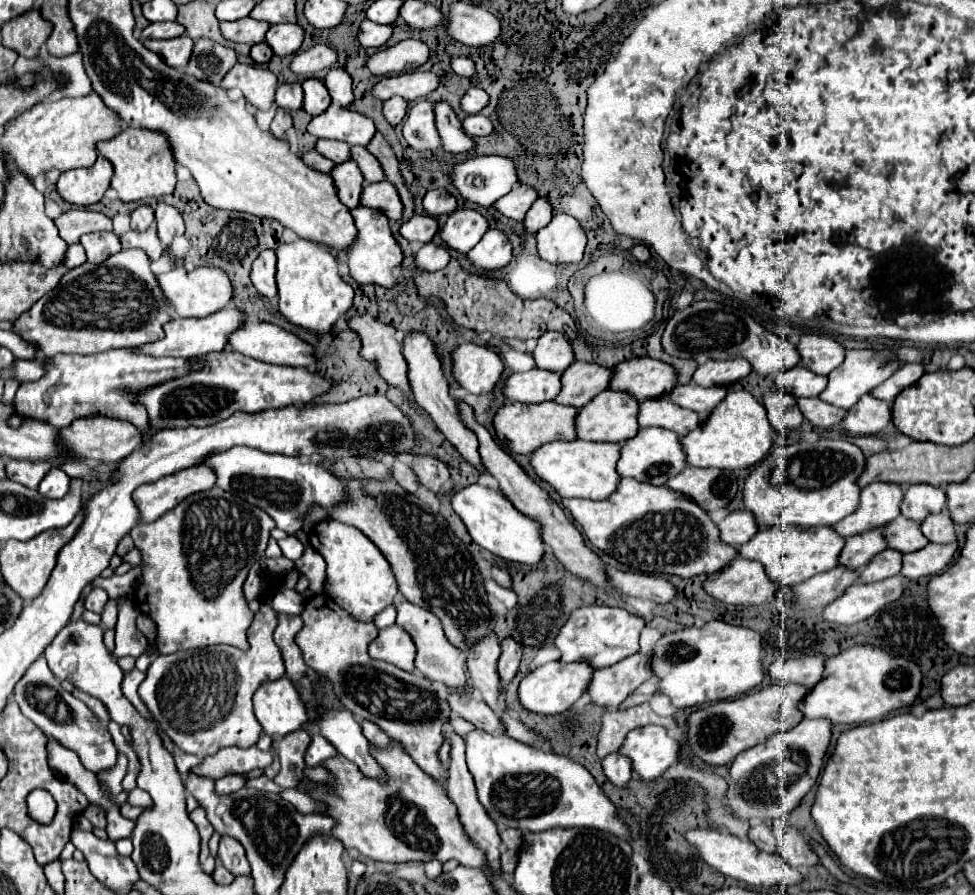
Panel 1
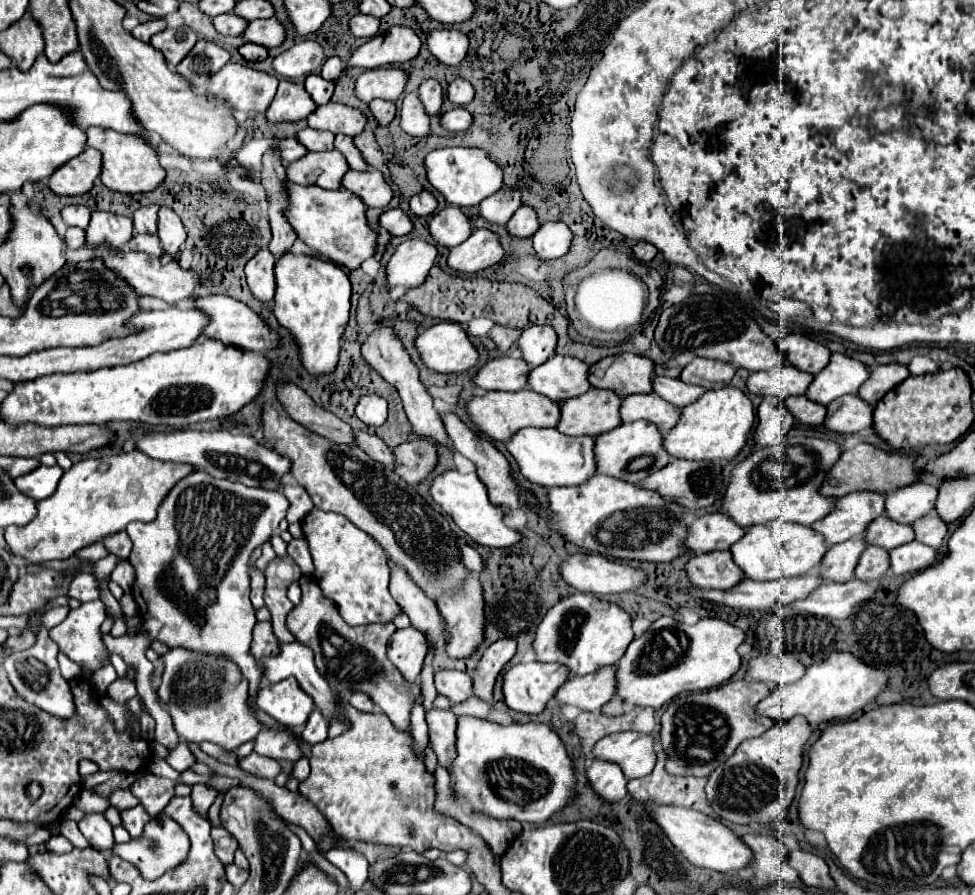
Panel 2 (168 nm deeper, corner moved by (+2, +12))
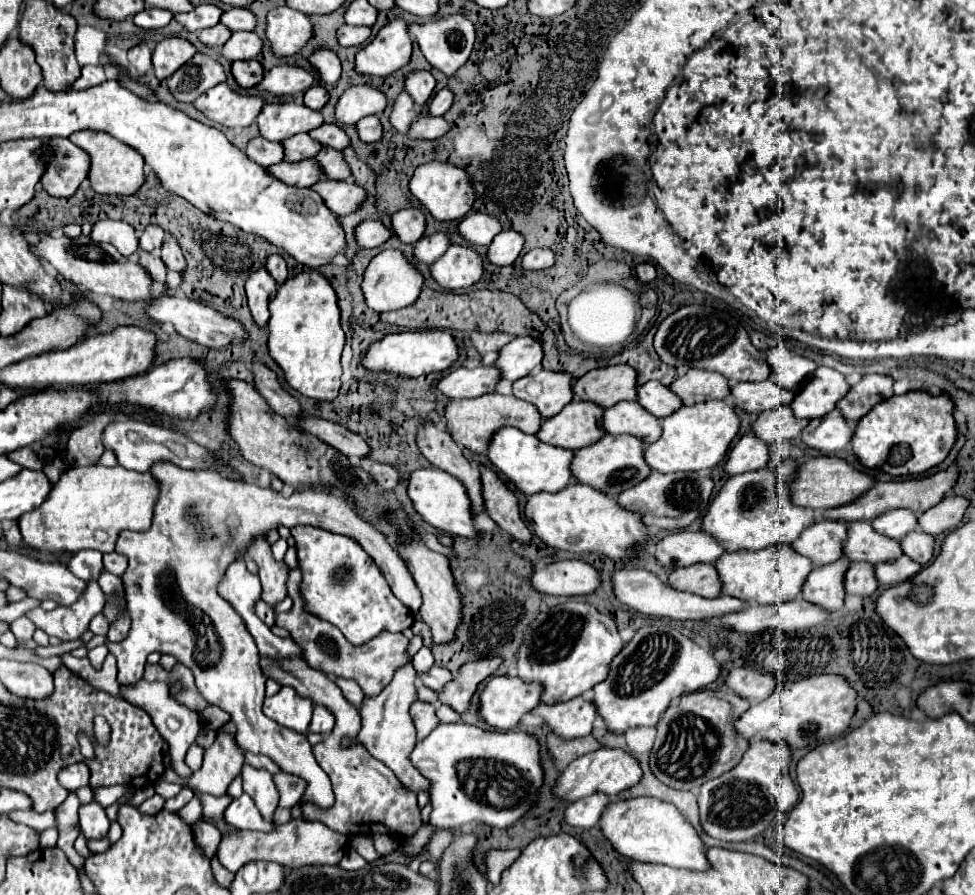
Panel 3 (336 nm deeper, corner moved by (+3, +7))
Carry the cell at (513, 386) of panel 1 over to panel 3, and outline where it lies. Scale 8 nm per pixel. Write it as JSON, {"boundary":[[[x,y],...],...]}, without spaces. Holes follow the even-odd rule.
{"boundary":[[[476,367],[476,369],[454,369],[444,379],[440,379],[438,389],[450,399],[470,399],[486,393],[494,393],[502,373],[496,367]]]}

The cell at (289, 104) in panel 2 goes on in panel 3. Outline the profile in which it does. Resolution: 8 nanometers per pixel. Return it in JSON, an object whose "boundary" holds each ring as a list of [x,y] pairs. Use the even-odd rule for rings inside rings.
{"boundary":[[[274,101],[266,103],[256,117],[260,135],[268,141],[284,141],[296,133],[308,133],[322,125],[322,113],[306,107],[300,101]]]}

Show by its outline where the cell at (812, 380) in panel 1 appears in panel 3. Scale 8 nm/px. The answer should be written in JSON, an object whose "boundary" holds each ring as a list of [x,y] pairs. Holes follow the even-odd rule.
{"boundary":[[[766,379],[762,383],[738,383],[732,389],[732,397],[740,409],[746,409],[748,413],[762,413],[778,405],[790,405],[794,393],[790,389],[782,389],[774,379]]]}

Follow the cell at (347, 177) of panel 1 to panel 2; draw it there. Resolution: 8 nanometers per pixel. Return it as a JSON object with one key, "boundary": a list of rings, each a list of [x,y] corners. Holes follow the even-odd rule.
{"boundary":[[[307,152],[307,156],[285,166],[287,178],[295,184],[313,184],[325,190],[339,190],[341,178],[349,170],[345,158],[337,152]]]}

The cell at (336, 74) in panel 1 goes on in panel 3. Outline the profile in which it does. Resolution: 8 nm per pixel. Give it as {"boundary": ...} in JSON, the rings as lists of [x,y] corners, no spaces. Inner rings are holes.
{"boundary":[[[320,49],[320,51],[316,51],[314,55],[310,55],[308,61],[316,67],[320,79],[322,79],[326,85],[336,83],[336,81],[340,79],[340,71],[342,71],[342,67],[340,67],[340,59],[338,59],[336,51]]]}

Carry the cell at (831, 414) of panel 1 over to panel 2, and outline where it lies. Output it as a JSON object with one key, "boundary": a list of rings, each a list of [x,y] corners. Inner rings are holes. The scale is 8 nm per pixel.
{"boundary":[[[789,396],[785,400],[781,400],[779,408],[787,408],[793,418],[805,426],[819,426],[825,420],[825,406],[815,404],[811,400],[807,400],[805,396]]]}

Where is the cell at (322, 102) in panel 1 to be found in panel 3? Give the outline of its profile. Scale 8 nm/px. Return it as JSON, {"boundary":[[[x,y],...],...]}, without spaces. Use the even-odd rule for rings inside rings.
{"boundary":[[[322,85],[310,87],[304,93],[304,105],[310,109],[322,109],[326,105],[326,101],[328,101],[328,91]]]}

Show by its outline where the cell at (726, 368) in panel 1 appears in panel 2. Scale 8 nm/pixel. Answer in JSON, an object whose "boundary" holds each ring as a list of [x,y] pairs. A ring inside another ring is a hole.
{"boundary":[[[695,358],[693,362],[689,362],[683,372],[681,372],[681,380],[687,384],[713,384],[713,386],[727,386],[731,382],[731,378],[735,376],[735,366],[725,364],[725,362],[717,362],[717,360],[707,360],[707,358]]]}

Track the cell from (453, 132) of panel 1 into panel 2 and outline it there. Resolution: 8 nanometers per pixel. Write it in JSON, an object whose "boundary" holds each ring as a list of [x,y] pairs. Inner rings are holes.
{"boundary":[[[425,80],[419,86],[419,98],[425,106],[427,114],[439,114],[441,112],[441,104],[443,104],[443,90],[439,86],[437,80]]]}

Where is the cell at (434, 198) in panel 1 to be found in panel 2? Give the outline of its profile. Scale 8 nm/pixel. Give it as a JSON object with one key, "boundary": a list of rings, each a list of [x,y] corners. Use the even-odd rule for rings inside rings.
{"boundary":[[[427,190],[415,194],[415,196],[409,200],[409,212],[411,212],[413,216],[425,218],[425,216],[431,216],[435,210],[437,210],[437,200],[435,200],[433,194],[427,192]]]}

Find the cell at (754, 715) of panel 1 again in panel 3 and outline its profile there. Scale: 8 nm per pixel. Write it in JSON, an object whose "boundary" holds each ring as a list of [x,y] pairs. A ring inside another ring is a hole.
{"boundary":[[[696,691],[696,693],[688,693],[682,695],[678,699],[678,703],[670,705],[666,709],[666,713],[662,715],[660,723],[658,723],[658,735],[656,735],[656,743],[650,751],[650,769],[652,773],[664,781],[664,785],[672,787],[672,789],[682,789],[682,791],[694,791],[698,787],[702,787],[708,779],[720,777],[720,773],[730,771],[734,765],[738,765],[738,761],[742,759],[744,751],[748,749],[750,741],[746,737],[742,737],[734,723],[738,721],[738,717],[750,707],[750,701],[732,693],[732,691]]]}

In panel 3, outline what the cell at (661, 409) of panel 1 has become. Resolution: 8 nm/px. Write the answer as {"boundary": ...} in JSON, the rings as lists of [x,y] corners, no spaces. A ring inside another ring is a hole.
{"boundary":[[[622,401],[604,411],[606,433],[622,435],[630,433],[644,443],[654,443],[662,435],[662,419],[648,413],[638,401]]]}

